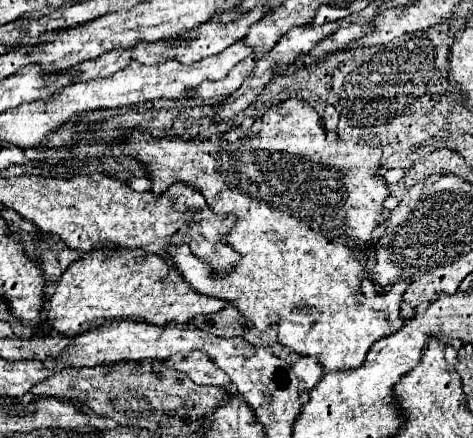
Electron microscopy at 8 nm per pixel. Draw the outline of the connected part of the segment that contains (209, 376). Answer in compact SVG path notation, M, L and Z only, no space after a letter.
M193 358L183 359L177 364L177 370L184 372L191 377L195 383L199 385L227 385L229 383L229 377L217 369L209 359L195 360Z

